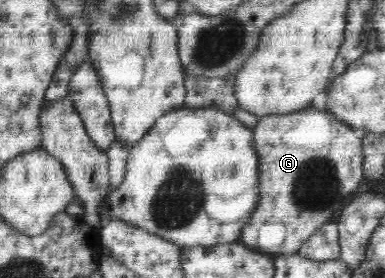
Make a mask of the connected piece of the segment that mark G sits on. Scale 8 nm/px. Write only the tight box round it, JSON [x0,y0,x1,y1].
[238,106,364,258]

